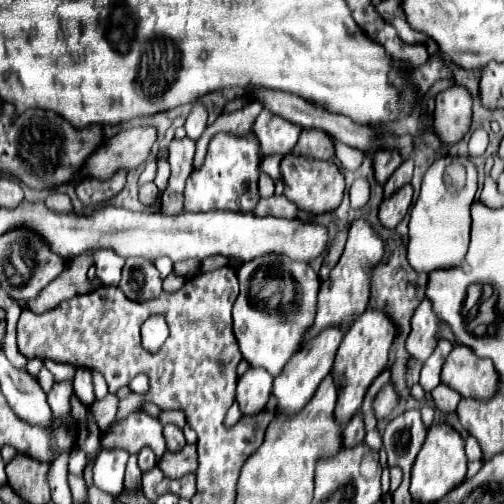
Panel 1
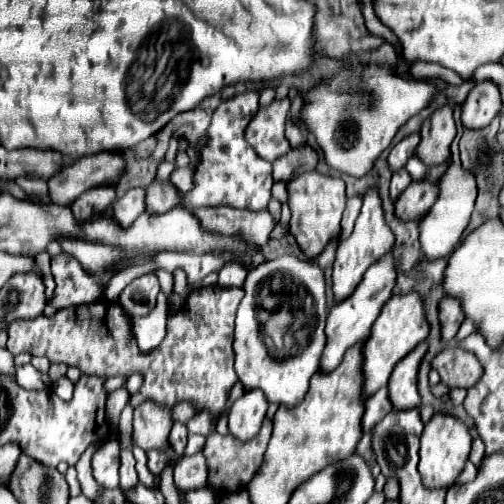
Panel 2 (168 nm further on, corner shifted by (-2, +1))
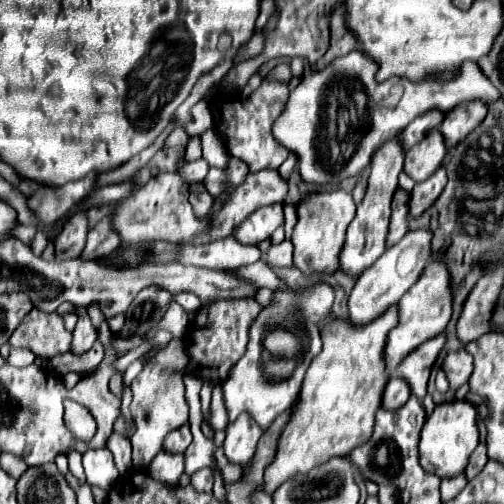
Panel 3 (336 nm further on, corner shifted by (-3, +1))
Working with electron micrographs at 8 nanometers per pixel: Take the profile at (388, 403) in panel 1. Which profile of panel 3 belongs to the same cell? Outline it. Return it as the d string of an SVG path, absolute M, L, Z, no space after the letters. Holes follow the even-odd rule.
M438 335L426 343L422 343L420 347L416 347L400 365L398 365L398 373L408 381L412 395L418 397L418 401L424 399L426 395L426 383L432 371L432 365L440 353L440 349L446 343L446 335Z

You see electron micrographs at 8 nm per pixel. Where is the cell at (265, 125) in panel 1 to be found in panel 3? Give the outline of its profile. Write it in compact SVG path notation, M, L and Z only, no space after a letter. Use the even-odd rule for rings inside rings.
M264 79L262 85L248 97L232 97L232 95L218 93L218 103L214 97L214 107L212 107L214 129L224 141L226 151L232 157L242 159L250 167L250 173L262 171L262 169L278 169L288 157L286 147L278 145L272 135L272 123L280 115L280 105L286 101L288 93L290 93L288 83Z

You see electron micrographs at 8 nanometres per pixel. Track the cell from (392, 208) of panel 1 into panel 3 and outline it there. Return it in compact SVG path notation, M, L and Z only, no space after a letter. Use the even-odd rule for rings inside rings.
M440 167L430 179L414 185L414 189L410 193L410 215L412 217L422 215L422 211L426 211L434 203L434 199L438 199L438 195L442 193L444 187L446 187L446 169L444 167Z

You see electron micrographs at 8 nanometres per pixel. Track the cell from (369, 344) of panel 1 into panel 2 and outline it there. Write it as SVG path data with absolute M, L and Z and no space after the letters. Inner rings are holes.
M417 293L393 295L381 309L371 327L371 335L363 343L363 397L373 395L387 385L389 375L399 359L415 349L427 337L427 321L423 317L423 299Z

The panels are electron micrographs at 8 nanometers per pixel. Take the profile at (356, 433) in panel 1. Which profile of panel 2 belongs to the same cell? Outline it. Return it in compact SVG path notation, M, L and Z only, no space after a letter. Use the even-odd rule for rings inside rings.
M381 387L375 395L365 401L365 415L363 415L363 433L369 433L387 413L391 411L391 403L387 397L387 387Z

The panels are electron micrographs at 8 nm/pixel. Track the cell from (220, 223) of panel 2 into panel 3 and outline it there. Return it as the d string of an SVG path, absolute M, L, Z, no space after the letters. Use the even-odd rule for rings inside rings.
M158 173L146 185L142 185L132 197L114 207L112 219L114 233L120 235L120 245L168 241L180 243L192 239L196 233L208 229L208 219L196 219L186 197L186 181L180 173Z

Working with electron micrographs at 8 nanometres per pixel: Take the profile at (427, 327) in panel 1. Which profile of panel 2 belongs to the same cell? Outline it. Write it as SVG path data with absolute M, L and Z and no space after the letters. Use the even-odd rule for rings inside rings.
M443 297L439 301L439 325L441 325L441 341L449 343L459 325L463 323L463 313L461 313L461 303L451 297Z

